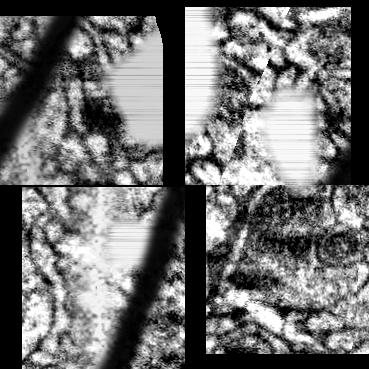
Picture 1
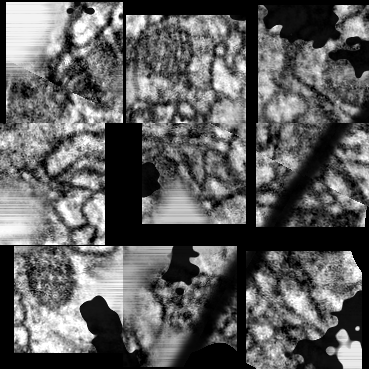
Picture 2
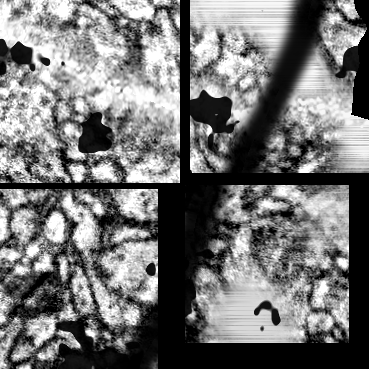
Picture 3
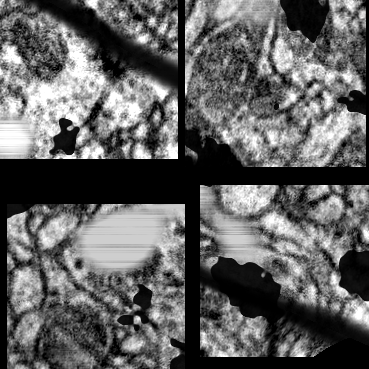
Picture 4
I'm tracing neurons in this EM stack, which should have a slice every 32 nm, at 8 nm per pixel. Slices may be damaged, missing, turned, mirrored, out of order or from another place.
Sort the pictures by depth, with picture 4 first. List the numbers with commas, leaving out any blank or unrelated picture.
4, 1, 3, 2

